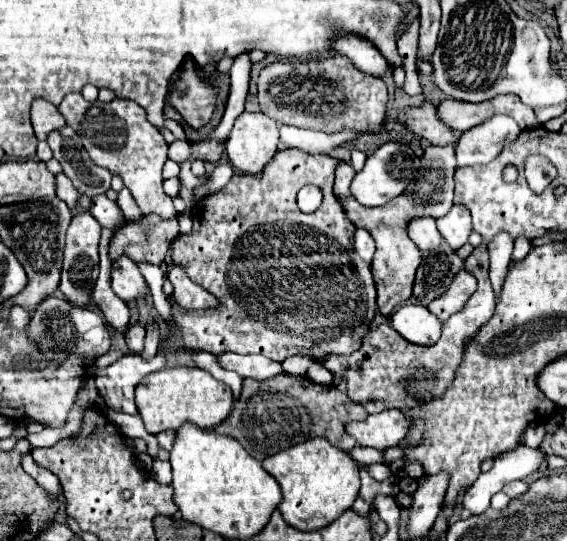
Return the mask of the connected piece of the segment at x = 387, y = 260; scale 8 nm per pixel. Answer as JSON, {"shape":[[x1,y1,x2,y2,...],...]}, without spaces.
{"shape":[[454,144,450,146,428,146,424,150,424,156,428,158,428,164,422,164,416,172,416,178,412,178,410,186,396,196,396,200,390,200,384,206,378,208,364,208,356,200,340,200,348,218,360,226,368,228,376,242,376,254,372,260,372,272,378,288,378,310,382,316,390,316,396,306,404,304,412,296,412,286,414,286,414,276,416,270,422,262,422,254,412,244,412,240,406,234,408,220,412,216,424,216,424,214,434,214,434,216,444,216,452,208,452,196,454,196,454,170,456,170,456,154,454,154]]}

